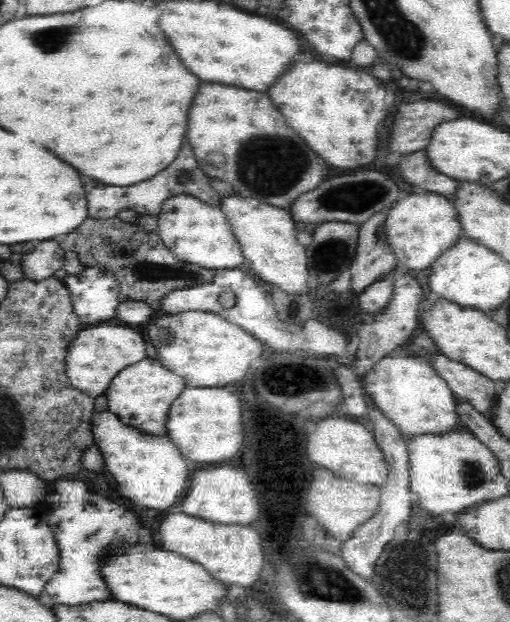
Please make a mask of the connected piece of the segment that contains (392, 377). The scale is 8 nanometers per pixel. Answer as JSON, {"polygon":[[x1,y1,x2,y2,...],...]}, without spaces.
{"polygon":[[385,356,375,361,367,371,356,373,363,395,371,400,373,407,407,438,423,431,443,433,447,429,462,428,453,412,453,393,446,381,435,370,415,356]]}

